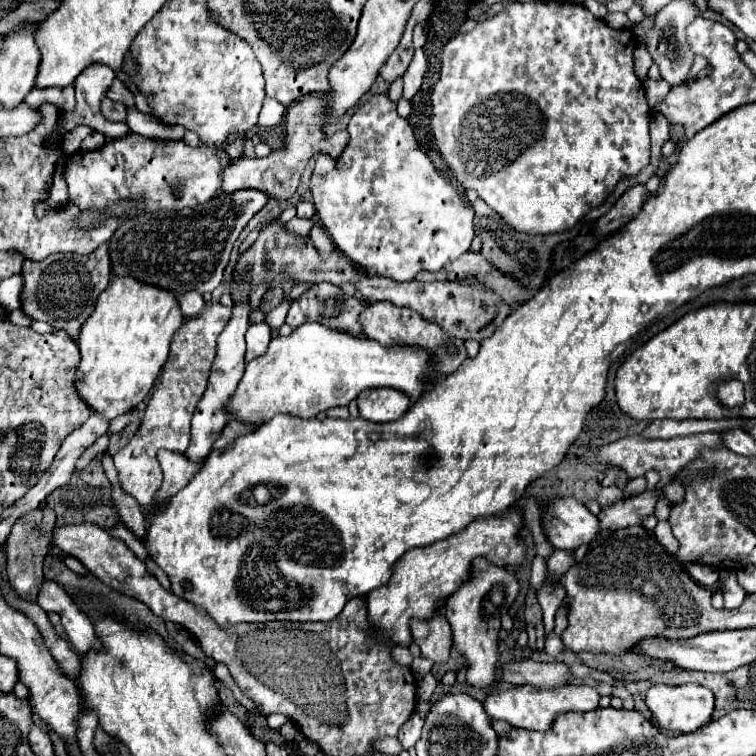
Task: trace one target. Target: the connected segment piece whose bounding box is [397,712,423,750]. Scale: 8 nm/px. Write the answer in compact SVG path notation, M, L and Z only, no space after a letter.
M417 712L401 726L397 738L401 740L401 744L403 744L405 750L409 750L411 746L415 746L415 742L417 742L419 736L421 736L421 728L423 728L423 720L419 718Z

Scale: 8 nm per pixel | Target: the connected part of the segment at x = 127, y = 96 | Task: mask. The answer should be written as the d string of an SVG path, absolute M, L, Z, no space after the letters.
M117 78L113 84L111 84L111 88L107 90L107 98L111 98L113 102L121 102L121 104L125 104L127 108L131 108L131 110L137 110L135 108L135 94Z

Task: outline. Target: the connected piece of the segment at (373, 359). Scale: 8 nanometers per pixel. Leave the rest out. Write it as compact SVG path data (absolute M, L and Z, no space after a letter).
M305 322L303 326L295 328L289 336L275 336L271 340L269 350L247 362L245 374L227 406L227 410L241 418L243 422L267 422L275 414L295 414L301 418L313 418L317 412L329 410L333 406L347 406L351 400L355 400L365 388L395 388L409 396L411 400L417 400L427 388L429 388L429 372L437 364L435 354L429 350L423 350L419 346L383 346L367 336L353 336L343 330L335 330L329 326L323 326L319 322Z

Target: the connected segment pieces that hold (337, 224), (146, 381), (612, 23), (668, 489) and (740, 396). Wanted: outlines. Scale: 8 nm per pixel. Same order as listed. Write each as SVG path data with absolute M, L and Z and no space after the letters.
M373 94L351 116L349 142L327 176L311 178L311 194L323 228L335 246L367 274L381 274L399 282L413 280L421 270L439 272L447 262L469 250L473 232L473 206L443 178L421 150L409 122L397 114L397 104L387 94Z
M113 276L107 290L99 294L95 312L83 324L77 340L81 350L79 382L75 382L79 396L109 420L139 406L167 362L171 338L183 322L183 312L171 290L135 282L131 276Z
M608 12L605 17L605 22L607 22L608 26L617 30L632 28L632 24L627 19L627 15L623 12Z
M669 482L669 484L663 488L663 492L667 494L667 500L669 500L671 504L679 504L679 502L683 502L683 494L685 494L685 490L683 490L679 484Z
M729 380L729 382L723 382L719 384L717 388L717 396L719 396L719 402L733 410L737 406L743 406L745 402L745 394L743 394L743 384L739 380Z

